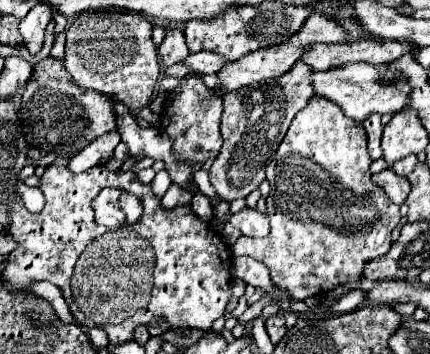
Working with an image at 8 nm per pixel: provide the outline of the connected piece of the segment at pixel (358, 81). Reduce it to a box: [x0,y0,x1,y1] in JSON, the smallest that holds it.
[314,64,408,122]

